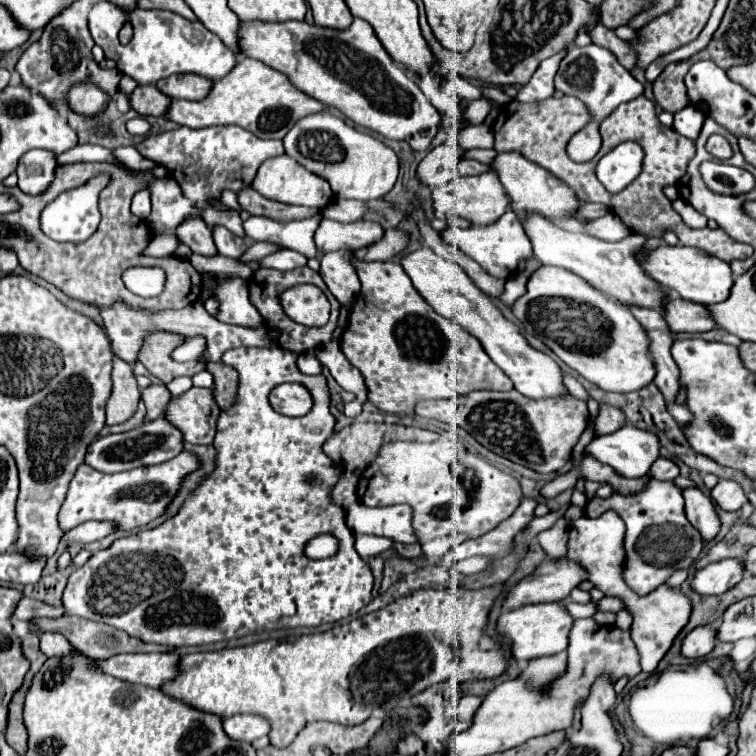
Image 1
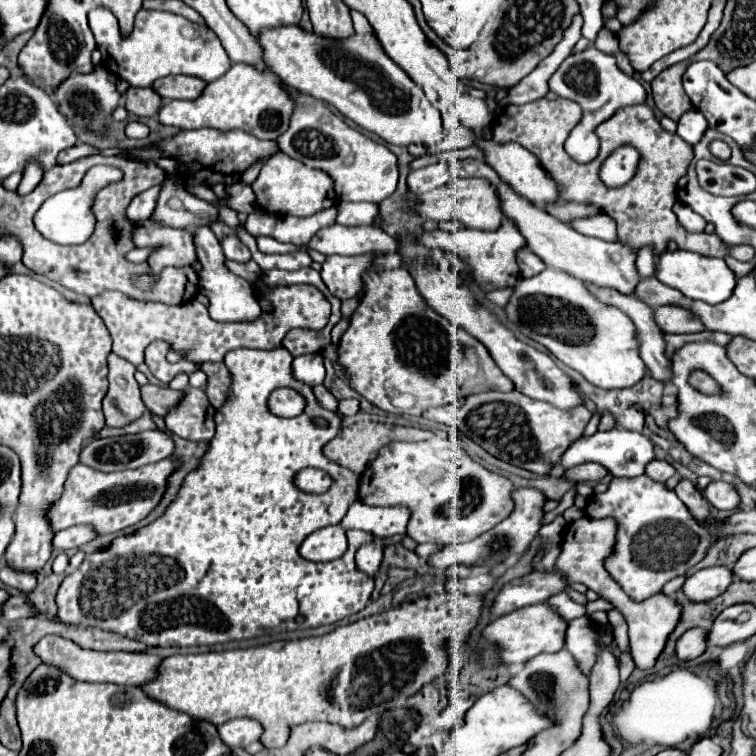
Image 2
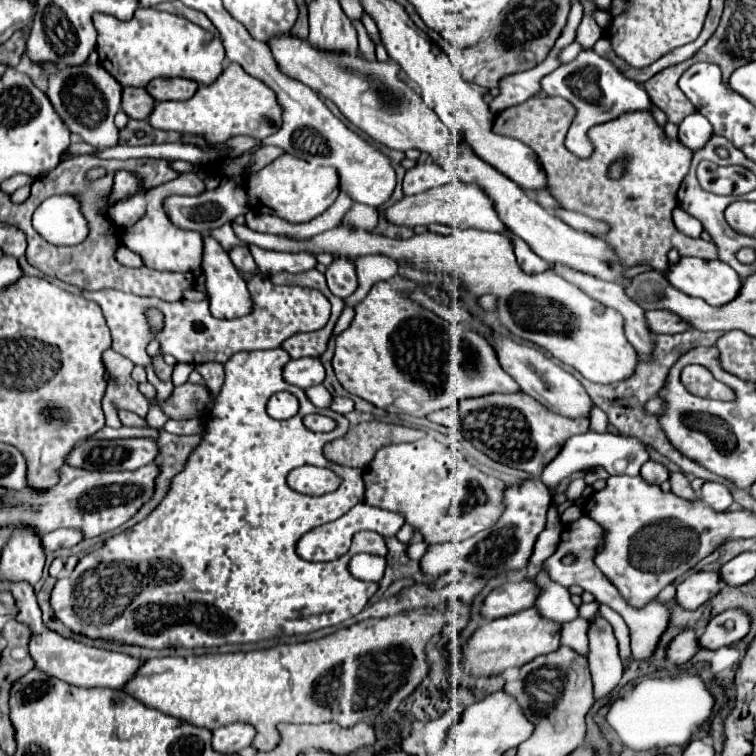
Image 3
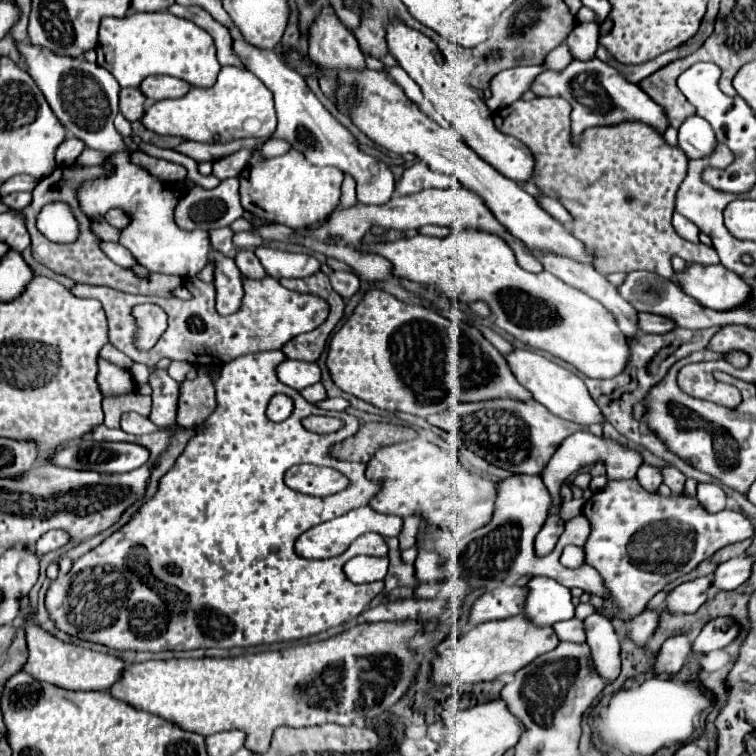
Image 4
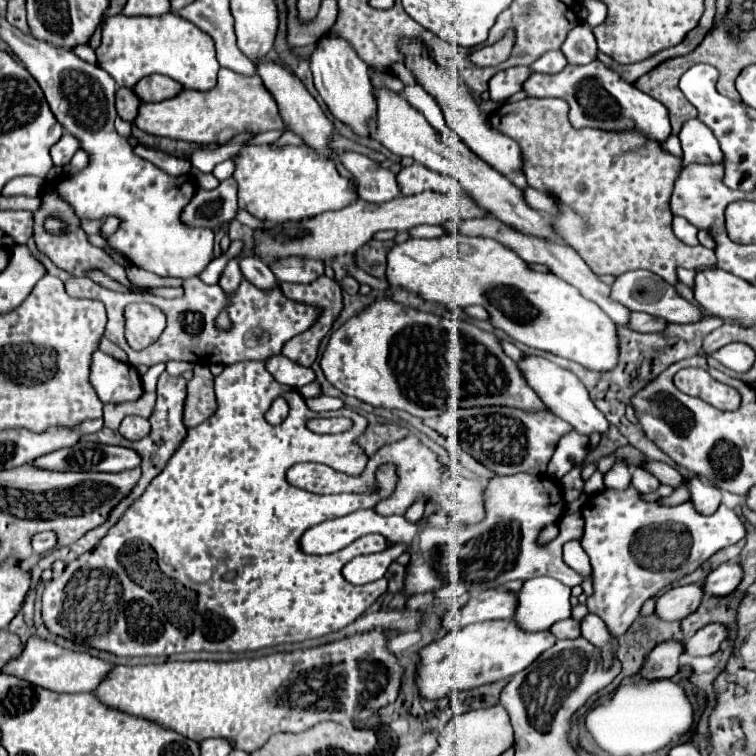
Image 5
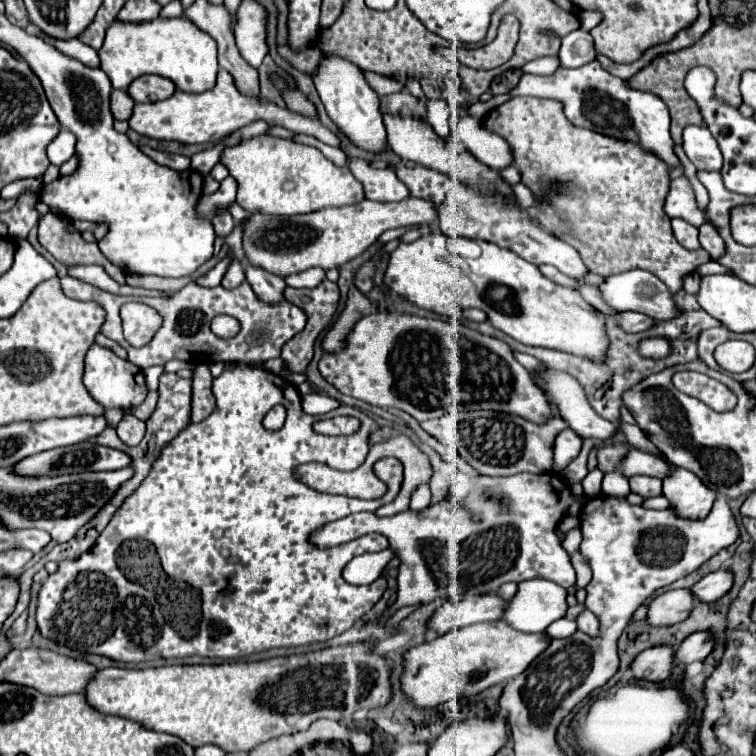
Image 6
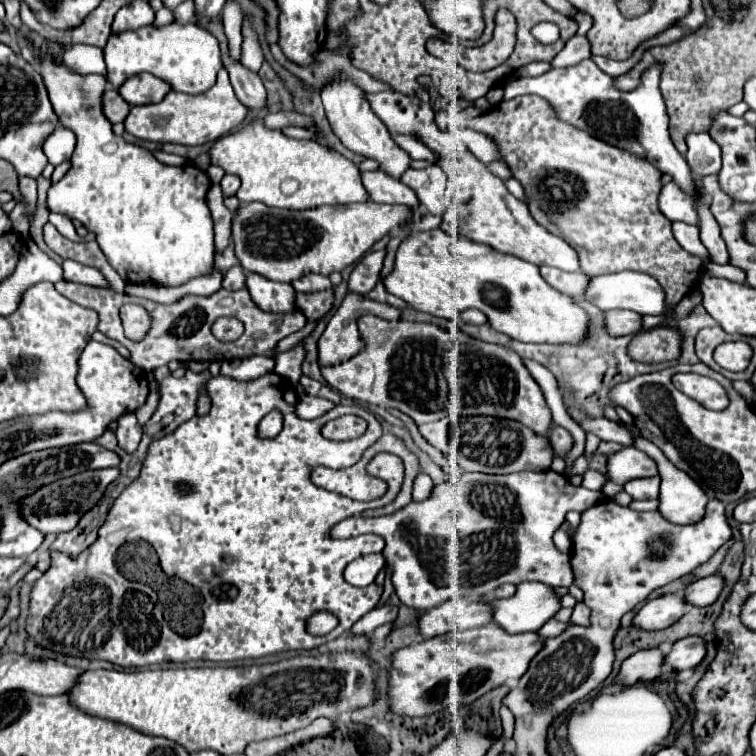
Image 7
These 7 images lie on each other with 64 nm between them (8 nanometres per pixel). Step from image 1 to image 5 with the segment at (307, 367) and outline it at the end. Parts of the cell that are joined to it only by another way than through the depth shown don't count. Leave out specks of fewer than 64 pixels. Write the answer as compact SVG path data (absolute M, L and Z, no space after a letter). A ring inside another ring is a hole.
M282 354L270 358L268 370L280 384L286 384L286 386L292 386L292 388L302 388L302 386L306 386L306 384L316 380L316 374L314 374L312 368L300 366L296 362L288 360Z

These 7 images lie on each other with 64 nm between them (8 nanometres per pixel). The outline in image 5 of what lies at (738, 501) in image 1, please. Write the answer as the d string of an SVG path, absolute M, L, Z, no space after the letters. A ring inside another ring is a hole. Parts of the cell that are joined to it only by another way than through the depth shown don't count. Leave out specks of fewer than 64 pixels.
M688 480L692 492L692 504L700 514L712 514L722 502L722 492L716 486L708 486L702 480Z

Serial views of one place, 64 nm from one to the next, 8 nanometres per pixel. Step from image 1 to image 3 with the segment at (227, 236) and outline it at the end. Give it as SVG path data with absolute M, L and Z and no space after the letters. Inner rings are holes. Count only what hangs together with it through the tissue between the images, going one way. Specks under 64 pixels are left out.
M238 244L238 246L230 248L230 250L228 250L228 256L232 258L232 264L234 264L238 270L242 270L242 272L252 272L252 270L256 268L254 258L252 258L248 246L244 246L244 244Z

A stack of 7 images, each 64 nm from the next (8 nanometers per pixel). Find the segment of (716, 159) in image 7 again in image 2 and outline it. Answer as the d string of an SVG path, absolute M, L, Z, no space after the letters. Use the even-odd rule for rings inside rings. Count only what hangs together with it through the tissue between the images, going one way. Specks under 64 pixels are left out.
M688 110L680 116L676 134L680 134L680 138L684 138L688 144L694 146L694 144L700 142L706 128L708 128L708 122L704 120L704 114L696 112L696 110Z

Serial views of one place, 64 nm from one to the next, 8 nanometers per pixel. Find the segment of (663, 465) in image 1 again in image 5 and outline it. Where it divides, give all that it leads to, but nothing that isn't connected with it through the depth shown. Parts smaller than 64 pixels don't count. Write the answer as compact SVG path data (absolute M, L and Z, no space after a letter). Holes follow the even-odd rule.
M634 468L634 476L632 476L632 486L642 492L642 494L648 494L648 492L654 492L660 482L656 480L656 476L652 476L648 470L644 468Z

